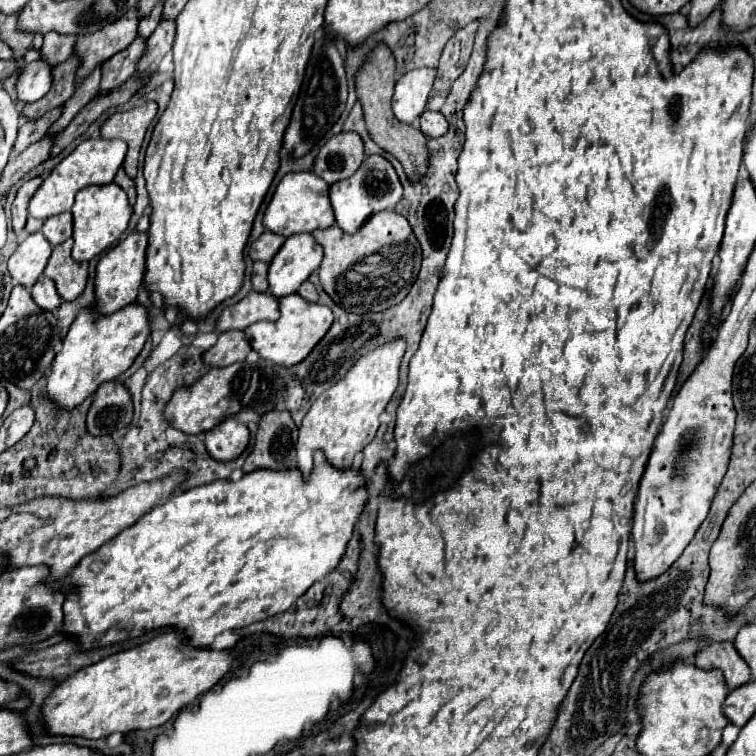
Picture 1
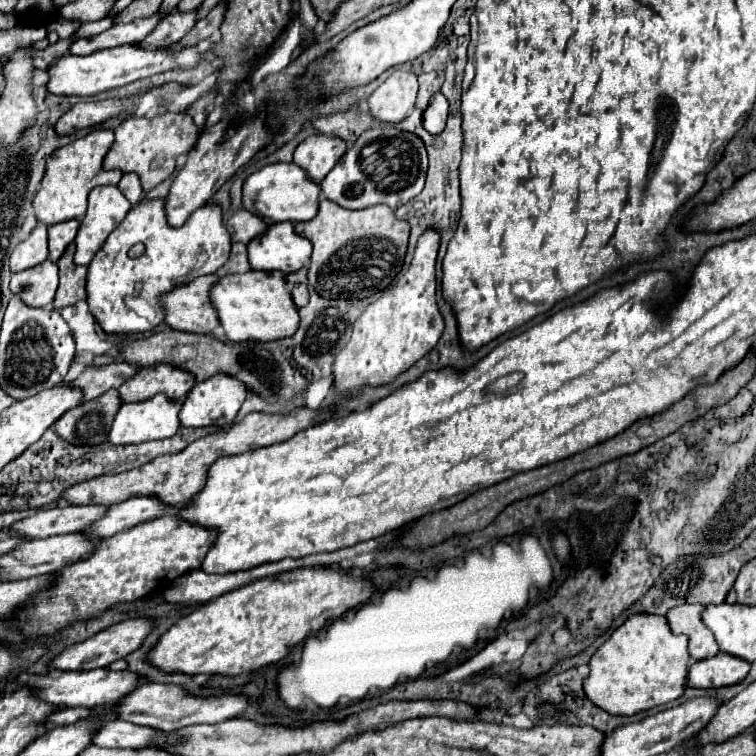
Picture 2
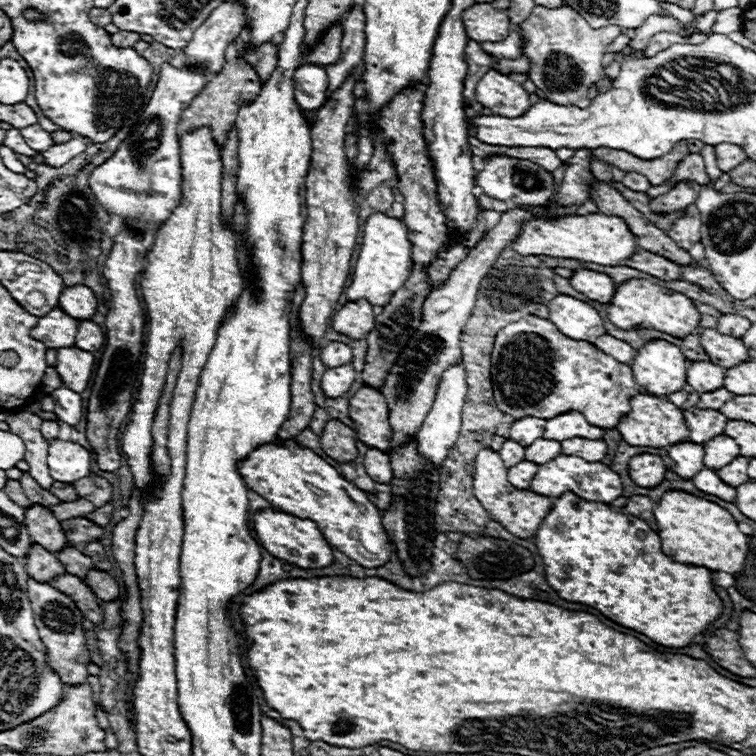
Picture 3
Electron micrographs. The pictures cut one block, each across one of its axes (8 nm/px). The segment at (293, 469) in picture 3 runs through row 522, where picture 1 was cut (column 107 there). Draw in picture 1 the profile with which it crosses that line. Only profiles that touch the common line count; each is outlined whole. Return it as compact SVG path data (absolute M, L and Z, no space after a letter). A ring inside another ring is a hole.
M130 304L110 316L98 316L92 308L82 310L70 326L70 332L62 342L62 350L56 354L50 366L46 384L48 400L56 406L56 410L70 412L78 408L88 396L98 390L102 382L118 378L132 366L148 336L150 320L144 306Z

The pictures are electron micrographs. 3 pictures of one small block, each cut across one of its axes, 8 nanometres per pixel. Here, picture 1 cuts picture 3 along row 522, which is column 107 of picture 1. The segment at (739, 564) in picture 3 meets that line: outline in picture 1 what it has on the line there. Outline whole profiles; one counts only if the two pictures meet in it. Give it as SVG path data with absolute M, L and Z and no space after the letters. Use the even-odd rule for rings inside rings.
M174 632L158 634L140 646L122 650L92 666L86 666L74 672L44 698L40 720L46 732L50 736L76 736L76 738L98 740L114 732L126 734L130 730L150 730L150 728L162 726L176 712L180 712L186 704L194 702L200 694L208 692L228 672L234 660L234 656L228 650L212 652L206 648L192 648L192 646L182 646L182 644L184 640L180 634L174 634Z

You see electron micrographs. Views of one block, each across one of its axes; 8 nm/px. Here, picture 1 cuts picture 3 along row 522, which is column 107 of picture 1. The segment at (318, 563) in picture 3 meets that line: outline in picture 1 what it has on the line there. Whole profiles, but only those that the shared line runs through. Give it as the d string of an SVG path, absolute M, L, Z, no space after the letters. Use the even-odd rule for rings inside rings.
M134 232L102 256L102 260L96 266L94 278L94 308L98 314L108 316L136 300L146 272L146 248L148 248L148 234Z

